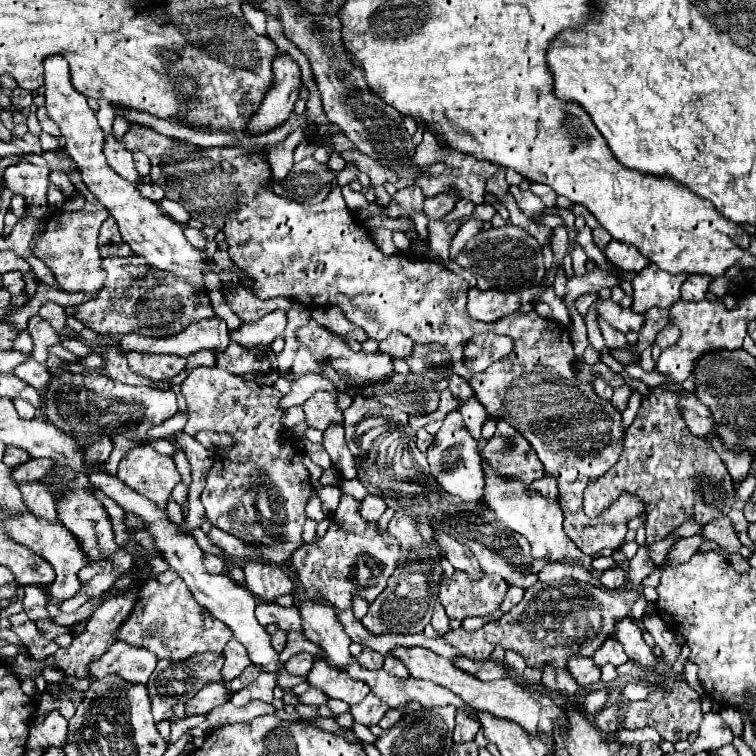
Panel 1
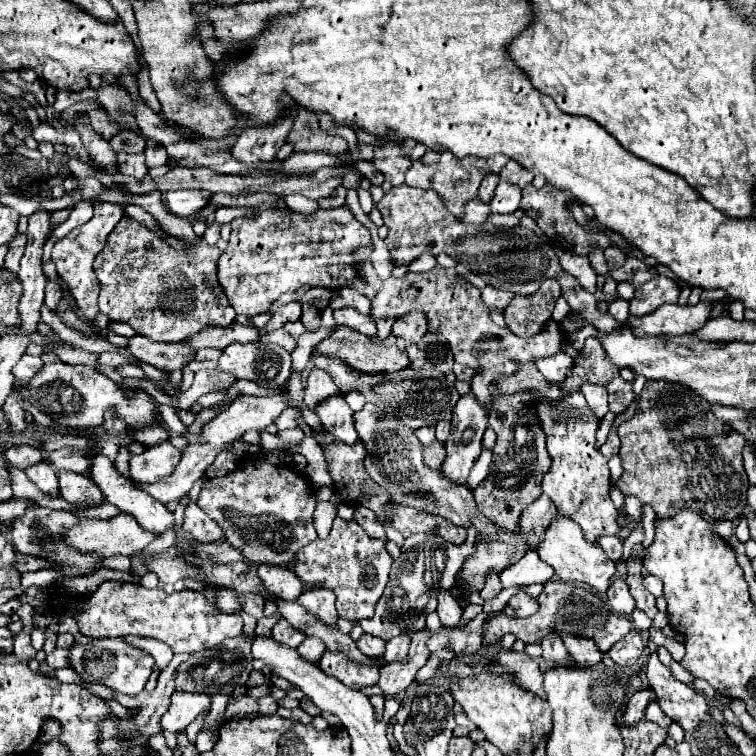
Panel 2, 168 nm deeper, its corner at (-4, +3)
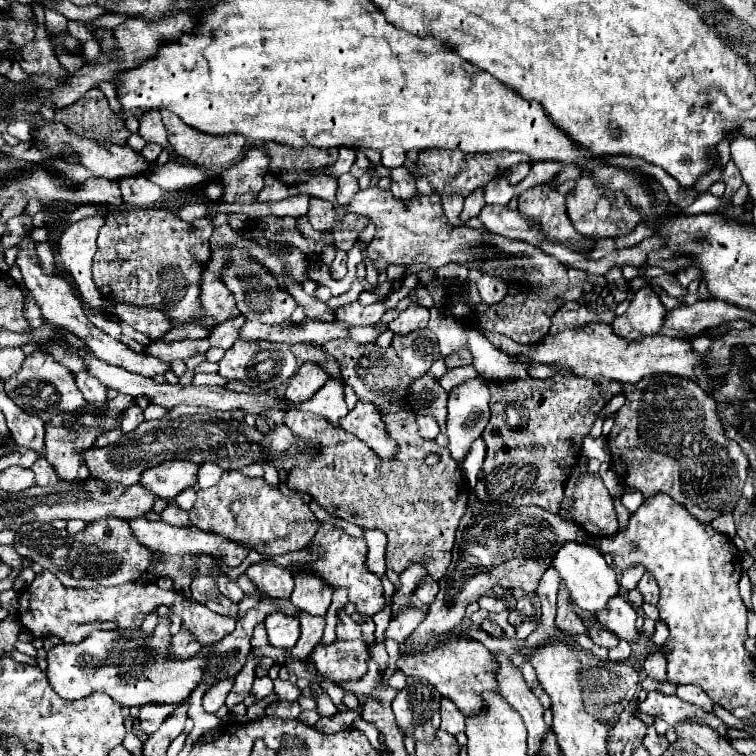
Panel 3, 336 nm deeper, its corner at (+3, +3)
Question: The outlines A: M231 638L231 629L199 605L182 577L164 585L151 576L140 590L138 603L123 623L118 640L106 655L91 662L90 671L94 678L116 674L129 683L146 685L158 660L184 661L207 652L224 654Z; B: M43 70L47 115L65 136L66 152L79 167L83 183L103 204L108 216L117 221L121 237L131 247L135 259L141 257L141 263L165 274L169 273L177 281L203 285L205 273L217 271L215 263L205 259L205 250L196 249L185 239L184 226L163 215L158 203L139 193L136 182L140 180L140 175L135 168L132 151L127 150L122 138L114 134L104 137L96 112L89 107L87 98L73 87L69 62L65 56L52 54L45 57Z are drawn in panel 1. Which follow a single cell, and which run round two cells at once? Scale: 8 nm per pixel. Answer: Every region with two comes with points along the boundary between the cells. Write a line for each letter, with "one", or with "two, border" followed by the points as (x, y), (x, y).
A: two, border (118, 640), (122, 639), (133, 646), (147, 648), (155, 655), (157, 660)
B: two, border (104, 137), (103, 153), (106, 162), (119, 175), (135, 184)

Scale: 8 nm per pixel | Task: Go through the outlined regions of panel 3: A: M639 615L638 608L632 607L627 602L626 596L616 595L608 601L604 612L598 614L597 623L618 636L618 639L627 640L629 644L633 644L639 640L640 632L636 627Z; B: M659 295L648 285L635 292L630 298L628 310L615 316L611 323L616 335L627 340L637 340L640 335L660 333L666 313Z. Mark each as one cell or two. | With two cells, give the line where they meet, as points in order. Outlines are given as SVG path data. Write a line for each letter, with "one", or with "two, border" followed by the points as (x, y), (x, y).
A: one
B: one

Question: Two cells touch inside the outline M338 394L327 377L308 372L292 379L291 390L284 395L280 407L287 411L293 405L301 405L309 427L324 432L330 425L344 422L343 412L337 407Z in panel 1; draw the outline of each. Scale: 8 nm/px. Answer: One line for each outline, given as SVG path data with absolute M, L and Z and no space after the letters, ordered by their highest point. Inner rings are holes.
M305 373L297 379L292 379L291 390L284 395L280 407L287 411L293 405L302 406L312 395L321 391L332 393L335 396L339 394L337 387L327 377L323 377L320 373Z
M326 391L312 395L302 405L309 427L324 432L332 424L344 422L343 412L337 407L336 396Z

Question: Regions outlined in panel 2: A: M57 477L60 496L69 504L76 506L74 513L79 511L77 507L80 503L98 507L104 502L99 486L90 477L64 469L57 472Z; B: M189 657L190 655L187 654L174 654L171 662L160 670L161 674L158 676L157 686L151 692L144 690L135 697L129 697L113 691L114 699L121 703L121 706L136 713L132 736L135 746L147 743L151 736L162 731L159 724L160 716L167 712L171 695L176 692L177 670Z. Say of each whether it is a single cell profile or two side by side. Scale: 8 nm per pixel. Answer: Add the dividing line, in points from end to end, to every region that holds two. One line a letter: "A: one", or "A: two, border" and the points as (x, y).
A: one
B: one

